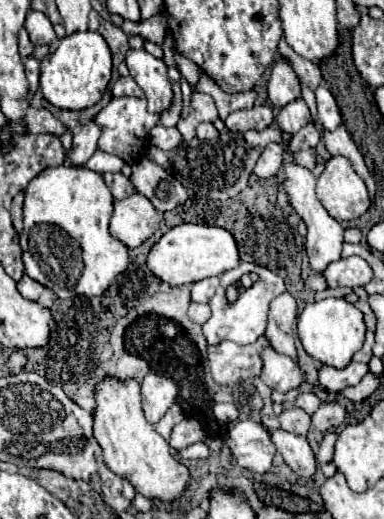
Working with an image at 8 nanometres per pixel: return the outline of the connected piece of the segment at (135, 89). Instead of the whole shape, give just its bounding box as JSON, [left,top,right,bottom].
[113,77,143,97]

